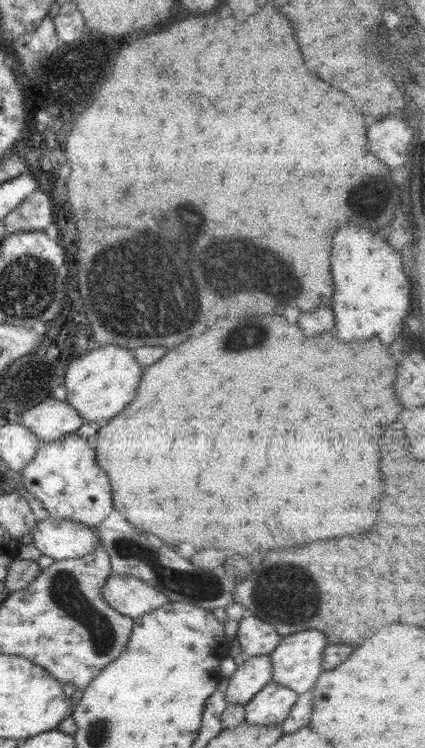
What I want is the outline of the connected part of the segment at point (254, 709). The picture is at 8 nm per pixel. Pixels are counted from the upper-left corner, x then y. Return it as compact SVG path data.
M270 681L246 704L244 714L247 724L277 726L290 714L299 694L276 681Z

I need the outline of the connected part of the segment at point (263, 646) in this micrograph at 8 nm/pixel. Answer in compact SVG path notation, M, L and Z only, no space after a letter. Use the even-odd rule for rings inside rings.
M252 614L239 620L236 634L242 656L269 655L278 646L282 635L268 621Z

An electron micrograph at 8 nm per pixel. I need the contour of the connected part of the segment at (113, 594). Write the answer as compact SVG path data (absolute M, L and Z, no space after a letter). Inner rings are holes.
M111 574L101 593L110 607L131 619L152 612L169 601L166 594L132 576Z

